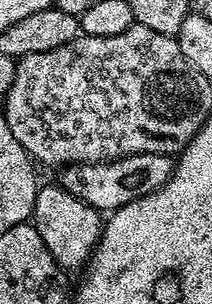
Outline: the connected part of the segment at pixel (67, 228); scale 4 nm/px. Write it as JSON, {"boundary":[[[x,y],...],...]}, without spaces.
{"boundary":[[[52,182],[49,188],[41,187],[36,194],[36,210],[34,223],[38,234],[42,234],[42,242],[46,242],[46,250],[60,265],[61,269],[83,269],[96,248],[102,227],[101,213],[88,204],[83,204],[74,194],[70,194],[59,183]]]}

